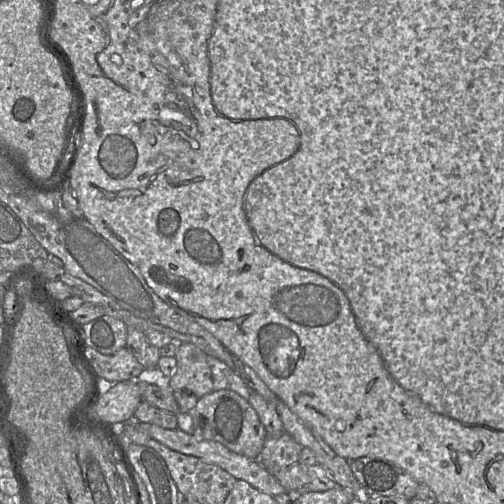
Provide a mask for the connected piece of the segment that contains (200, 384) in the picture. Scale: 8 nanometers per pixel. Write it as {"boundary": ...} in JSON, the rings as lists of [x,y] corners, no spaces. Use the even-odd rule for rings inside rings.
{"boundary":[[[181,343],[176,351],[177,368],[169,379],[172,391],[188,390],[201,398],[213,390],[208,355],[191,343]]]}

